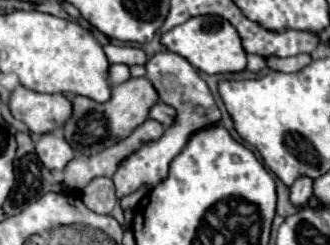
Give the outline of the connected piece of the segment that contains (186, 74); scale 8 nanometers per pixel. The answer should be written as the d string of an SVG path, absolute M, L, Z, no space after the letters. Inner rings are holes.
M171 51L155 53L149 59L149 63L145 65L145 69L147 69L147 79L153 83L159 97L165 103L169 103L171 107L177 109L177 119L171 127L167 127L165 135L159 141L143 145L137 153L133 153L129 159L125 159L119 165L117 173L113 175L113 183L115 183L119 199L129 195L129 193L135 193L143 183L147 183L149 187L157 185L167 175L171 159L183 149L183 145L187 143L191 133L205 127L207 123L213 123L213 121L221 119L219 109L215 107L215 101L213 101L213 95L211 95L207 83L199 77L199 71L187 59L183 59L181 55L171 53Z

